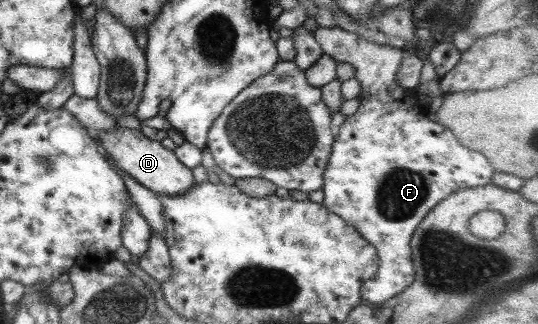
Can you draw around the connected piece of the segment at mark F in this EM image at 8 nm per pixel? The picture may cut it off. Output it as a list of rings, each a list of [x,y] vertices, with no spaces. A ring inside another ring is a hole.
[[[319,27],[312,36],[320,46],[322,54],[337,63],[342,62],[353,67],[354,79],[360,86],[360,92],[356,98],[356,110],[345,116],[331,144],[330,156],[322,173],[321,205],[328,212],[339,216],[346,224],[354,227],[360,236],[375,248],[378,257],[377,274],[362,282],[359,293],[361,299],[372,304],[380,304],[392,296],[400,295],[412,284],[415,274],[410,239],[416,225],[426,216],[426,213],[445,196],[458,189],[479,187],[490,183],[494,170],[490,168],[490,164],[482,154],[464,148],[448,128],[428,119],[424,107],[408,108],[412,106],[408,102],[414,102],[414,100],[406,98],[408,92],[395,82],[396,71],[403,59],[399,48],[388,48],[366,42],[360,36],[344,32],[338,27]]]

